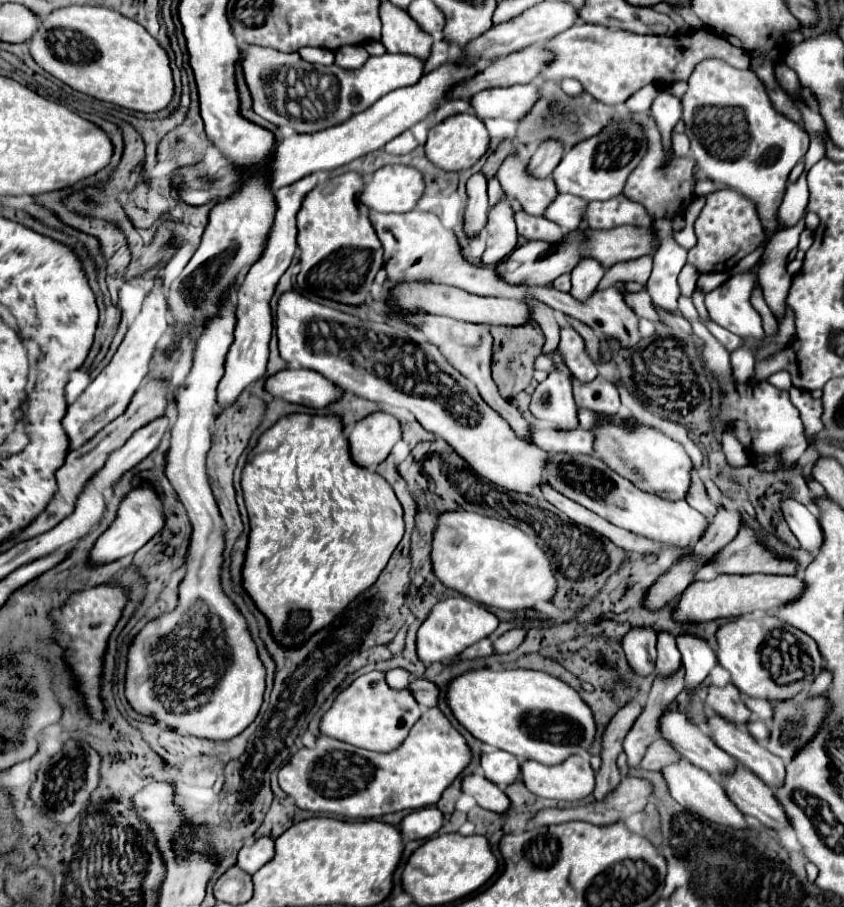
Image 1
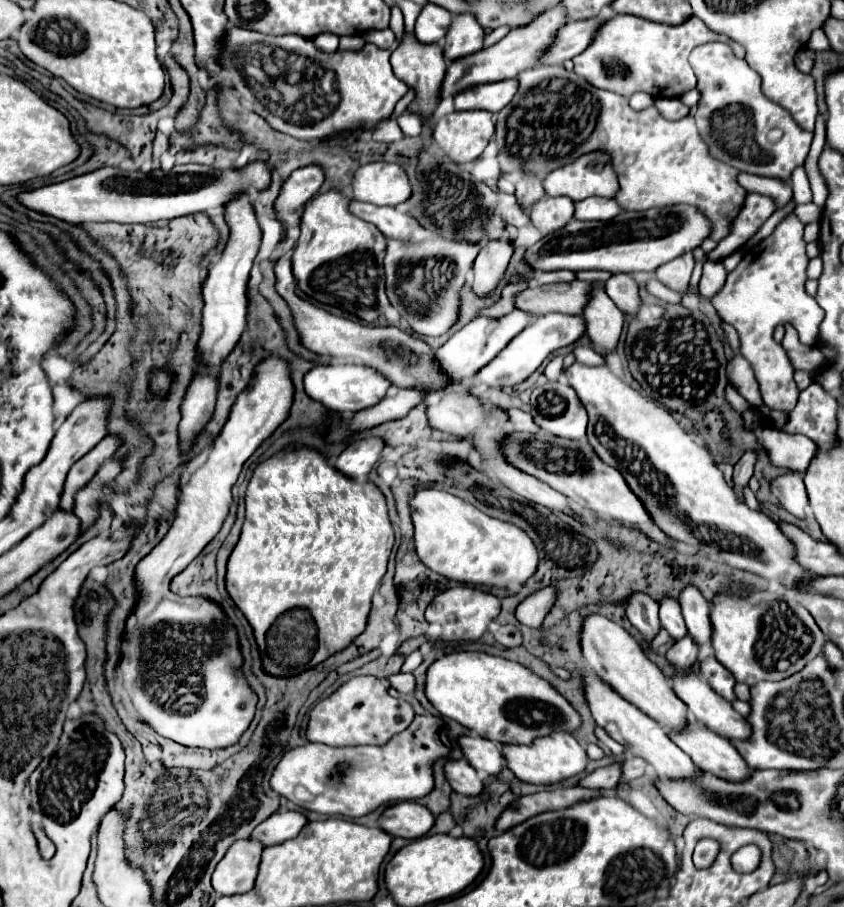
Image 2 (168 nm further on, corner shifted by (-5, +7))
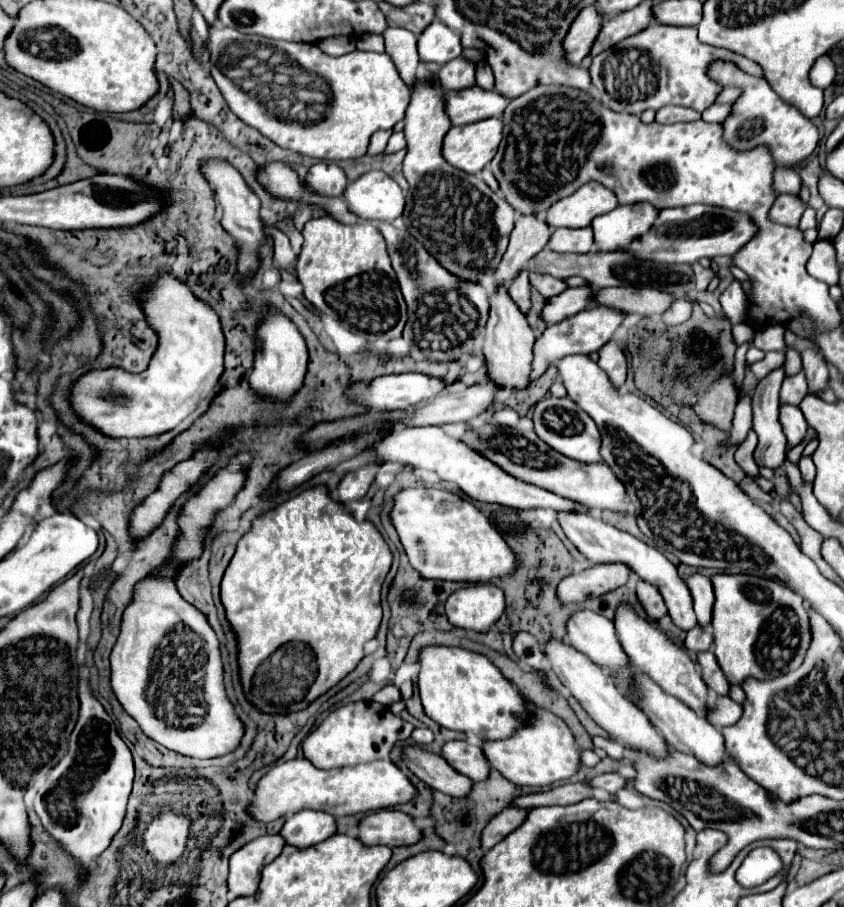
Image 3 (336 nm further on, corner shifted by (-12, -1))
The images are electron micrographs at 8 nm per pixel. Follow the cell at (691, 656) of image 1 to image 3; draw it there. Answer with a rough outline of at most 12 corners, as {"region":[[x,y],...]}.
{"region":[[694,574],[686,584],[698,624],[712,622],[714,590],[710,578]]}

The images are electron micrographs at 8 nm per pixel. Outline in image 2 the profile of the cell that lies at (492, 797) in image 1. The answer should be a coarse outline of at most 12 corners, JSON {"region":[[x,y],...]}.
{"region":[[449,760],[445,778],[459,794],[481,792],[481,776],[467,760]]}

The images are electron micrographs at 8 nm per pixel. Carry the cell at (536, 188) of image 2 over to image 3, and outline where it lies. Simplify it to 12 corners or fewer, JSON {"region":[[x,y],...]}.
{"region":[[518,216],[494,284],[510,284],[546,246],[550,226]]}

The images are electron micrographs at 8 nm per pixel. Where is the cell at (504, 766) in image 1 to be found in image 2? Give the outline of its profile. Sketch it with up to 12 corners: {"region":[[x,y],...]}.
{"region":[[477,734],[457,738],[465,760],[481,776],[501,772],[501,744]]}

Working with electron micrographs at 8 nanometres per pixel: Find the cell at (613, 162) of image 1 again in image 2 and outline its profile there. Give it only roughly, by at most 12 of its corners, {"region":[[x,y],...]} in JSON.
{"region":[[591,152],[543,180],[547,196],[613,198],[617,176]]}

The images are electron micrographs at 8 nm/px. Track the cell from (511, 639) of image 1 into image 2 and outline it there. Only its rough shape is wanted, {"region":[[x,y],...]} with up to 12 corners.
{"region":[[557,582],[527,596],[517,620],[539,628],[557,600]]}

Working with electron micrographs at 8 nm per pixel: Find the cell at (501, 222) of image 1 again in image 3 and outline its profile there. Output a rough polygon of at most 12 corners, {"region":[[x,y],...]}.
{"region":[[508,288],[490,294],[484,356],[506,394],[528,386],[534,330]]}

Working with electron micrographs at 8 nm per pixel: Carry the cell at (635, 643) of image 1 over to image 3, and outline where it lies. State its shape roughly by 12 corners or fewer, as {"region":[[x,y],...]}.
{"region":[[640,580],[636,586],[638,602],[652,620],[666,612],[660,592]]}

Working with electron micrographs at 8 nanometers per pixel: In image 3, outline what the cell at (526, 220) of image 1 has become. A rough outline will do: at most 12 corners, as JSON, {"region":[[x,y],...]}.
{"region":[[440,84],[412,86],[404,224],[490,286],[516,210],[450,166]]}

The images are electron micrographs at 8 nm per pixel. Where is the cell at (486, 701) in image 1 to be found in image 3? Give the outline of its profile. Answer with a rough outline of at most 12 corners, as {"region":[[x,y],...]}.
{"region":[[428,646],[418,690],[440,726],[506,740],[528,698],[486,656]]}

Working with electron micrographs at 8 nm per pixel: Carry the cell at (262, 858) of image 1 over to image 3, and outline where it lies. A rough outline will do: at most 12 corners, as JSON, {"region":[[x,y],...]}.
{"region":[[302,810],[286,818],[280,836],[306,848],[336,832],[334,816]]}

